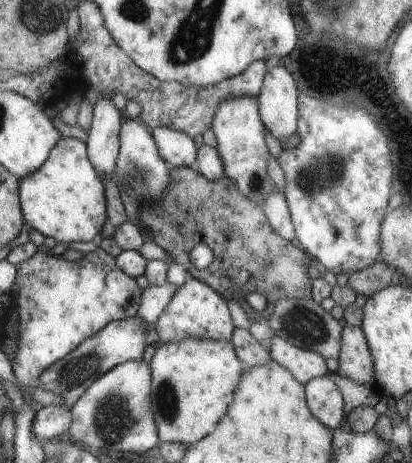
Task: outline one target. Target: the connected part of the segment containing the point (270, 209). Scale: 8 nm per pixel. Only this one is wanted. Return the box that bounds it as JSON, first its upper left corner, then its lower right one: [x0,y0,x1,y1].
[262,187,295,242]

